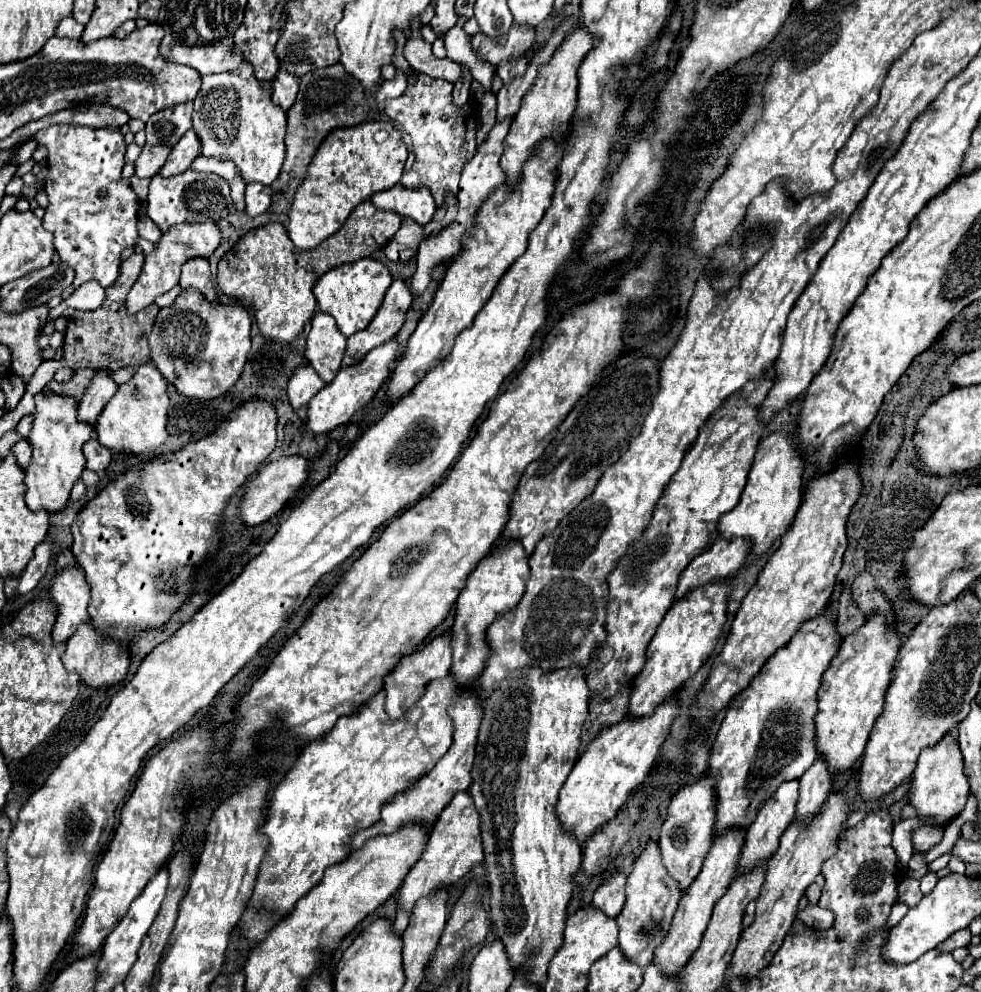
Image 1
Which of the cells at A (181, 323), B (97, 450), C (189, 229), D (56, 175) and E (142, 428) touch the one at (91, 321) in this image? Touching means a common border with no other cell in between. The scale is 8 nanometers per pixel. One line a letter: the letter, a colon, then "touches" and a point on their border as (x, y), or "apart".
A: touches (147, 340)
B: apart
C: touches (131, 288)
D: touches (117, 275)
E: touches (141, 364)

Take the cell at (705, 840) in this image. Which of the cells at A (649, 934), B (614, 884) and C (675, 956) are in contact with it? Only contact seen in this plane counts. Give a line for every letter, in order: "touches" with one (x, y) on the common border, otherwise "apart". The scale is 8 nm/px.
A: touches (667, 869)
B: apart
C: touches (702, 864)

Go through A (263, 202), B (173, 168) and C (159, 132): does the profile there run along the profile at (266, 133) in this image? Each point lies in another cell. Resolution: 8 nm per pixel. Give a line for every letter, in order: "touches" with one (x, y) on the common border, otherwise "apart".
A: touches (259, 182)
B: touches (198, 139)
C: touches (191, 115)

